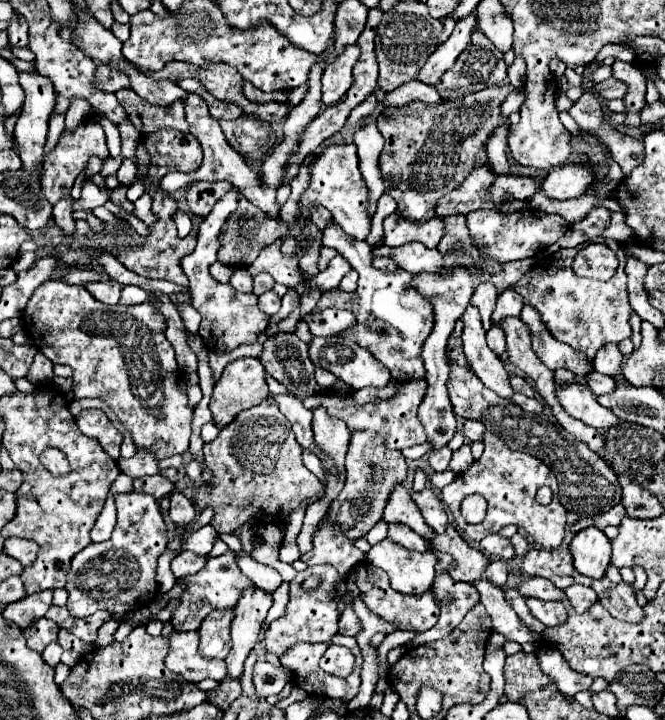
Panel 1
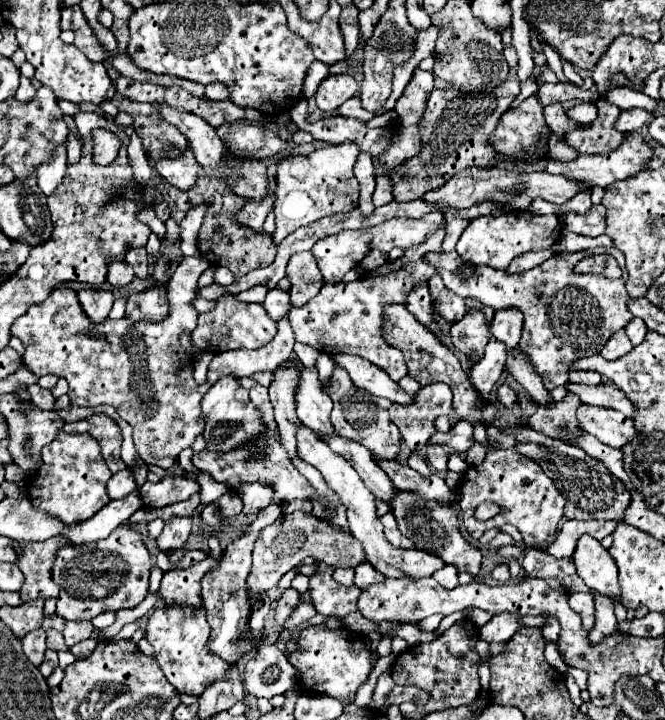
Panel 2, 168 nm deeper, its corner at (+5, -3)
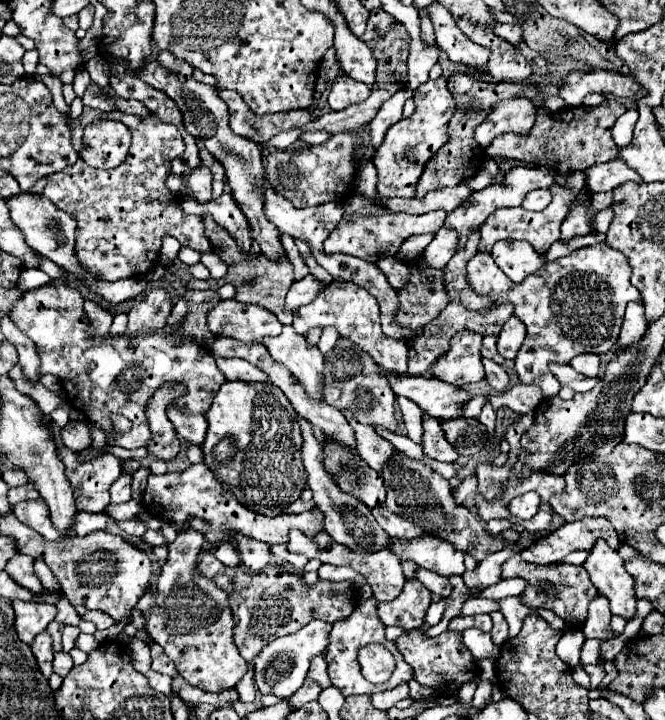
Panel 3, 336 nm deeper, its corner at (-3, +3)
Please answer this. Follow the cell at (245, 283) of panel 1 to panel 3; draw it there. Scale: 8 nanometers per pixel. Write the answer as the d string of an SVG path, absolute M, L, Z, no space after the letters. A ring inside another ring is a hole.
M213 251L203 253L203 255L201 255L201 263L209 269L211 279L221 279L221 277L225 277L225 273L227 273L227 265L225 265L225 263L217 257L217 253L213 253Z

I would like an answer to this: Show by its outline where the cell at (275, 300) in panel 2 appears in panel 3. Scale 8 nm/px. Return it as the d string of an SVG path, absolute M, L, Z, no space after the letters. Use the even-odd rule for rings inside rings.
M307 275L305 279L301 281L295 281L287 293L287 299L285 299L285 305L287 309L299 309L301 305L307 305L311 303L323 289L327 287L327 283L319 281L317 277L313 275Z

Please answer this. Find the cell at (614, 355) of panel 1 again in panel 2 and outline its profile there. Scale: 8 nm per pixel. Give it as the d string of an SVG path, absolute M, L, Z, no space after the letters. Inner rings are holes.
M617 331L617 335L613 335L613 339L609 339L609 343L605 343L605 347L601 349L601 355L603 355L603 359L613 361L613 359L623 357L631 349L633 349L633 345L629 343L625 331Z

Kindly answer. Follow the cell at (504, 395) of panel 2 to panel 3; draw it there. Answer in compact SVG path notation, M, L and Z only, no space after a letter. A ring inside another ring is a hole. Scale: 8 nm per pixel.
M483 359L483 367L485 367L485 381L495 389L495 391L505 391L509 385L509 377L507 371L493 363L491 359Z

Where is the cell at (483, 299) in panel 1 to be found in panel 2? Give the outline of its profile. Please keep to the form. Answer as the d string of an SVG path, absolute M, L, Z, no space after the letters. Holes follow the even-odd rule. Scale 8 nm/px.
M469 309L461 321L457 321L451 327L451 343L459 347L465 355L471 351L477 351L479 357L483 355L481 351L489 343L489 325L485 321L485 313L481 309Z

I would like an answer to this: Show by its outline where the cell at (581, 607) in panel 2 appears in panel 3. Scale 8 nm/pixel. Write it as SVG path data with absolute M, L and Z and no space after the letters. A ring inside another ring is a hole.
M599 595L589 603L589 615L587 621L583 623L583 635L593 639L611 639L613 631L609 627L609 621L611 621L609 601L603 595Z

